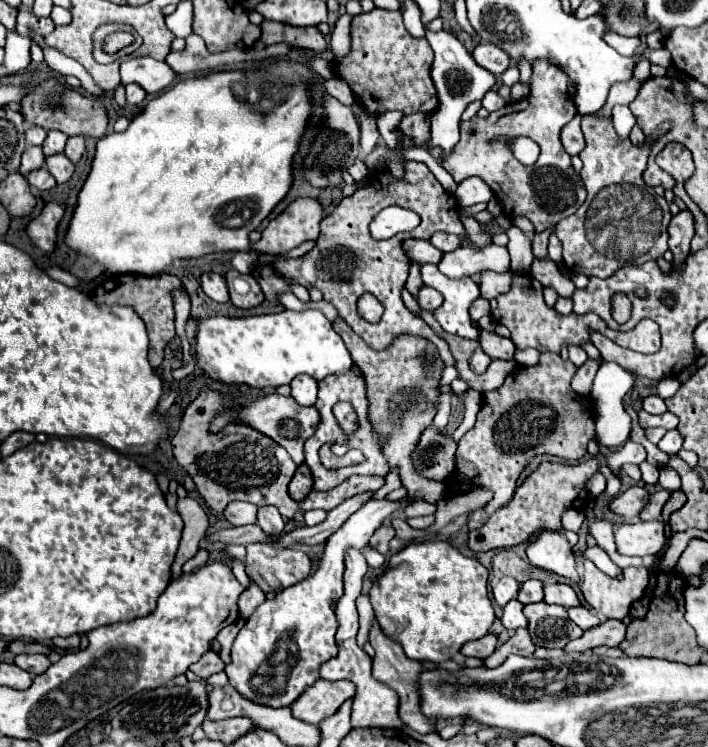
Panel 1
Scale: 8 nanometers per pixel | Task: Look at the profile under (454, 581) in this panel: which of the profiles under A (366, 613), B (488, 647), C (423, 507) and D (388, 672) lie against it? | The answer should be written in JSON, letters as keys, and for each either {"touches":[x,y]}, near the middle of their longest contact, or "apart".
{"A":{"touches":[371,604]},"B":{"touches":[474,639]},"C":"apart","D":{"touches":[396,641]}}

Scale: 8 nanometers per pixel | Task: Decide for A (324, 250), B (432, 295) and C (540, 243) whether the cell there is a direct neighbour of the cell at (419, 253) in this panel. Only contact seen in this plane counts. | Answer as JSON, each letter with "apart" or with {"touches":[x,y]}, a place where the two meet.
{"A":{"touches":[406,251]},"B":"apart","C":"apart"}

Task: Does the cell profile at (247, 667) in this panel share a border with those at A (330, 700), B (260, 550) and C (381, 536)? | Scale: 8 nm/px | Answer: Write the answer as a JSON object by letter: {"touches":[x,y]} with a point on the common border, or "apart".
{"A":{"touches":[304,691]},"B":{"touches":[298,581]},"C":{"touches":[373,533]}}

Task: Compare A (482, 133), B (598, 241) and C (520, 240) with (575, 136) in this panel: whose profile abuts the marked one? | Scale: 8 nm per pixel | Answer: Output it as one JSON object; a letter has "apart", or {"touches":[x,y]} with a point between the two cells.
{"A":{"touches":[560,136]},"B":{"touches":[583,136]},"C":"apart"}

